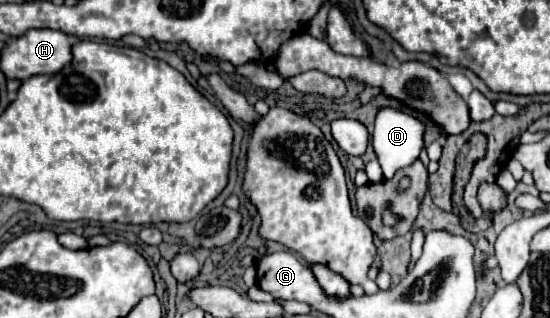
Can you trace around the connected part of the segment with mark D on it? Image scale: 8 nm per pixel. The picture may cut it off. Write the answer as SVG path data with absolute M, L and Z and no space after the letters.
M383 108L373 130L373 148L387 180L403 166L413 164L423 150L423 124L407 112Z

